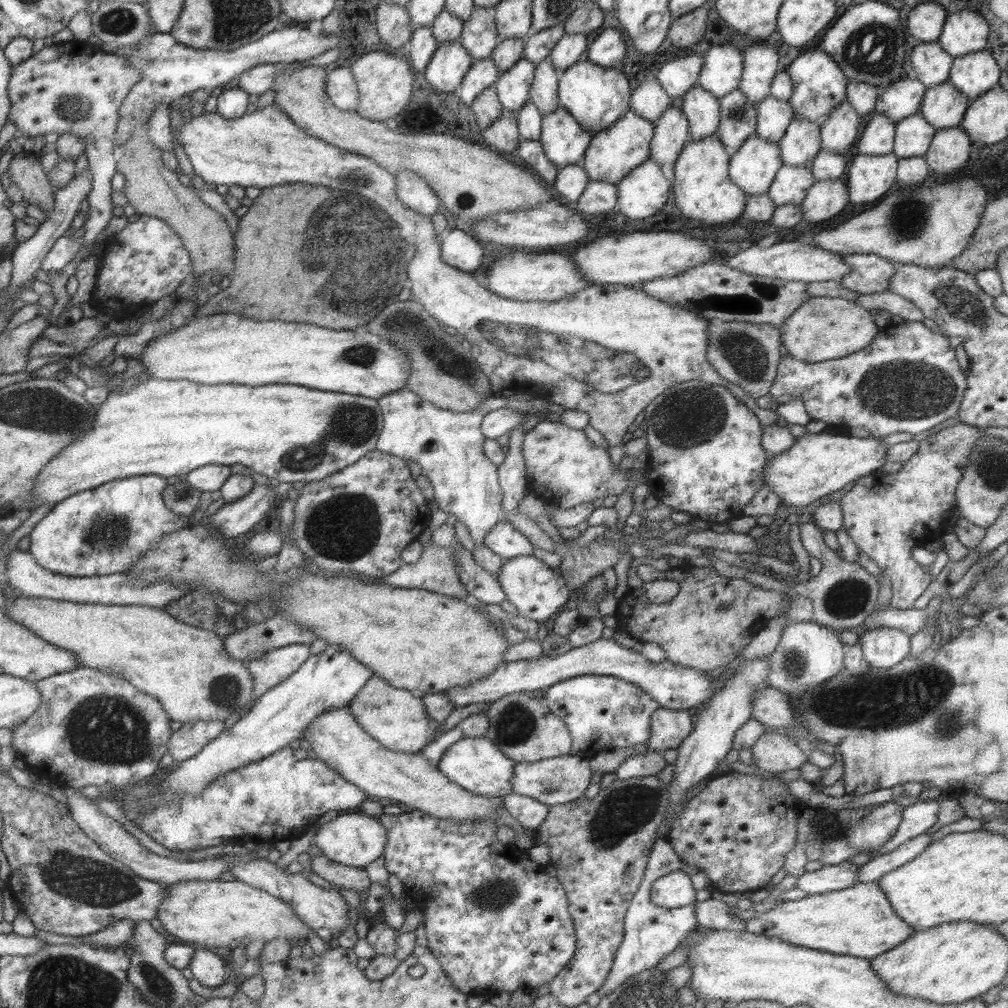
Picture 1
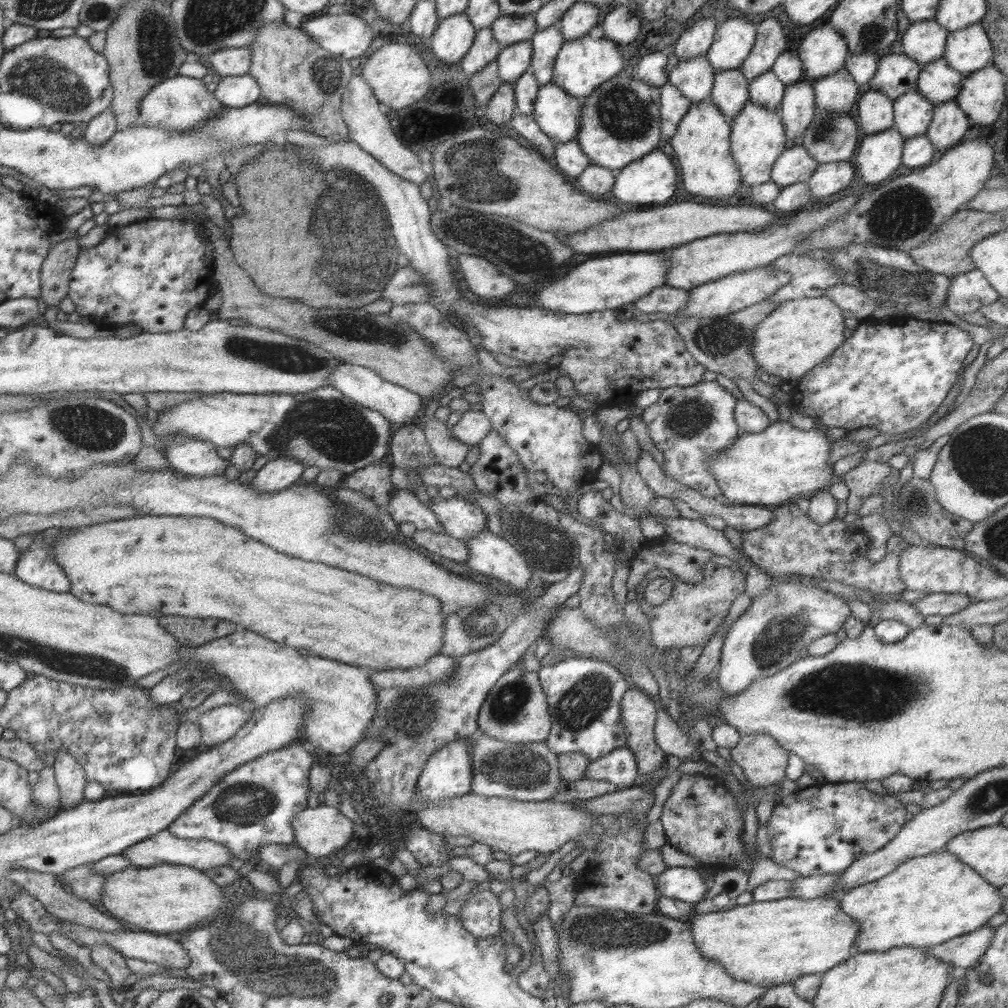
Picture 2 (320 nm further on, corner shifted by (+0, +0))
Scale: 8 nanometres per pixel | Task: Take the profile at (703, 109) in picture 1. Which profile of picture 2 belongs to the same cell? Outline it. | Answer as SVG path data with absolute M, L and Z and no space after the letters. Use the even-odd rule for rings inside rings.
M704 54L684 61L672 61L668 71L668 83L689 100L699 104L709 99L714 70Z

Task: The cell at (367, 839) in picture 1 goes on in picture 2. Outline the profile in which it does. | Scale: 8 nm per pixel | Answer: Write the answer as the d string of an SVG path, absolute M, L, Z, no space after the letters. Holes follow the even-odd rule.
M318 804L315 807L307 805L293 816L290 825L294 834L293 844L302 848L311 858L327 856L340 849L349 842L353 830L353 823L349 818L341 814L337 807L326 804Z

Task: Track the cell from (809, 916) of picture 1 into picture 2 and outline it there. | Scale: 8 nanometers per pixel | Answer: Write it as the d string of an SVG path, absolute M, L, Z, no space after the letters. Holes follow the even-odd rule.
M781 898L746 905L735 905L729 910L706 912L696 915L689 921L694 946L703 958L716 960L734 980L744 980L755 986L766 984L791 983L800 976L822 974L832 966L839 964L852 953L852 942L858 933L858 924L853 922L839 908L839 898Z

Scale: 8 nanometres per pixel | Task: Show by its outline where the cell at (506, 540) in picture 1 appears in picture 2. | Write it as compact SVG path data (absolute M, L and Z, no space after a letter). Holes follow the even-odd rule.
M457 494L447 500L435 495L430 500L428 507L445 534L464 541L486 529L486 513L475 503L469 503Z

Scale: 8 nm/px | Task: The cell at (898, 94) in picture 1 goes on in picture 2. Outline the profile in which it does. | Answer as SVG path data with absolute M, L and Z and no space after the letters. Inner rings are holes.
M887 53L877 59L873 76L867 84L895 100L905 91L915 89L921 65L903 53Z

